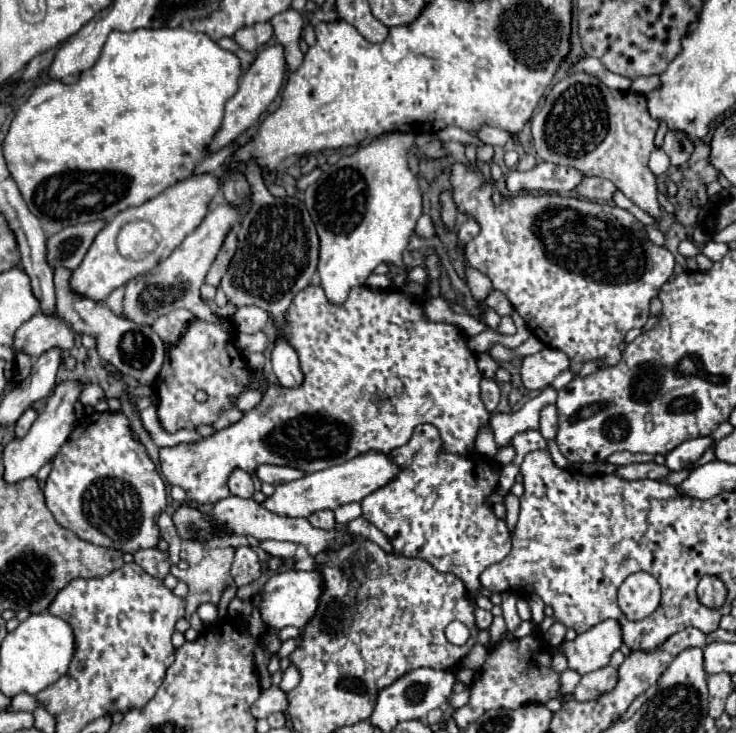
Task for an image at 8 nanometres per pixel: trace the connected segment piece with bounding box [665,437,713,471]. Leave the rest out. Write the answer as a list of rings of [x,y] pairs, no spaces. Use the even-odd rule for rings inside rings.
[[[697,437],[695,441],[683,441],[681,445],[677,445],[673,451],[667,453],[665,457],[665,465],[669,467],[669,471],[681,471],[691,467],[701,455],[703,451],[713,443],[711,437]]]

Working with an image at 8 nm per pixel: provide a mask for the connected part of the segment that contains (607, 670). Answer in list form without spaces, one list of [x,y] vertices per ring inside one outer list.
[[[607,665],[607,667],[593,671],[593,673],[583,675],[579,685],[573,691],[573,697],[577,701],[593,701],[593,699],[613,691],[615,685],[617,685],[617,669]]]

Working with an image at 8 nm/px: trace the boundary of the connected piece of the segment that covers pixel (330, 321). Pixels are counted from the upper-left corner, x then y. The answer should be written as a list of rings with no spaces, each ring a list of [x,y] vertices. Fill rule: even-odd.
[[[307,285],[303,291],[299,291],[291,303],[291,315],[287,315],[285,319],[285,326],[283,327],[282,334],[284,334],[293,349],[297,351],[299,361],[301,361],[301,369],[305,373],[305,383],[297,389],[283,389],[283,387],[275,387],[269,385],[267,393],[263,395],[263,405],[257,407],[257,411],[245,411],[243,419],[227,429],[217,431],[211,437],[205,437],[201,443],[195,445],[177,445],[177,447],[167,447],[159,451],[159,463],[161,463],[161,471],[167,479],[167,483],[171,485],[179,485],[181,489],[185,489],[189,501],[195,501],[199,505],[203,503],[215,503],[219,499],[225,499],[230,496],[229,487],[227,487],[227,477],[231,475],[231,471],[235,469],[243,469],[247,473],[253,473],[259,465],[287,465],[287,467],[297,467],[301,471],[307,473],[315,473],[321,469],[327,469],[331,465],[339,465],[343,461],[349,461],[351,457],[357,457],[359,453],[367,453],[367,449],[397,449],[401,445],[405,445],[411,435],[413,429],[421,423],[431,423],[439,429],[441,433],[441,453],[453,453],[453,455],[463,455],[469,457],[475,453],[475,437],[479,427],[483,427],[489,421],[489,411],[485,409],[481,397],[479,397],[479,383],[481,383],[481,373],[477,369],[475,363],[475,355],[467,349],[463,333],[449,323],[429,323],[421,311],[421,305],[415,297],[409,297],[401,291],[385,291],[385,293],[377,293],[371,291],[367,287],[353,287],[349,291],[349,297],[345,303],[341,305],[333,305],[327,301],[325,291],[317,285]]]

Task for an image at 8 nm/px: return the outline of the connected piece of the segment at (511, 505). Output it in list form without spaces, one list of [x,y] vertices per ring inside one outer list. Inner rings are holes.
[[[507,493],[507,495],[505,495],[505,499],[503,499],[503,505],[507,507],[505,523],[507,523],[509,531],[513,531],[515,523],[517,523],[517,515],[519,515],[519,499],[517,499],[513,493]]]

